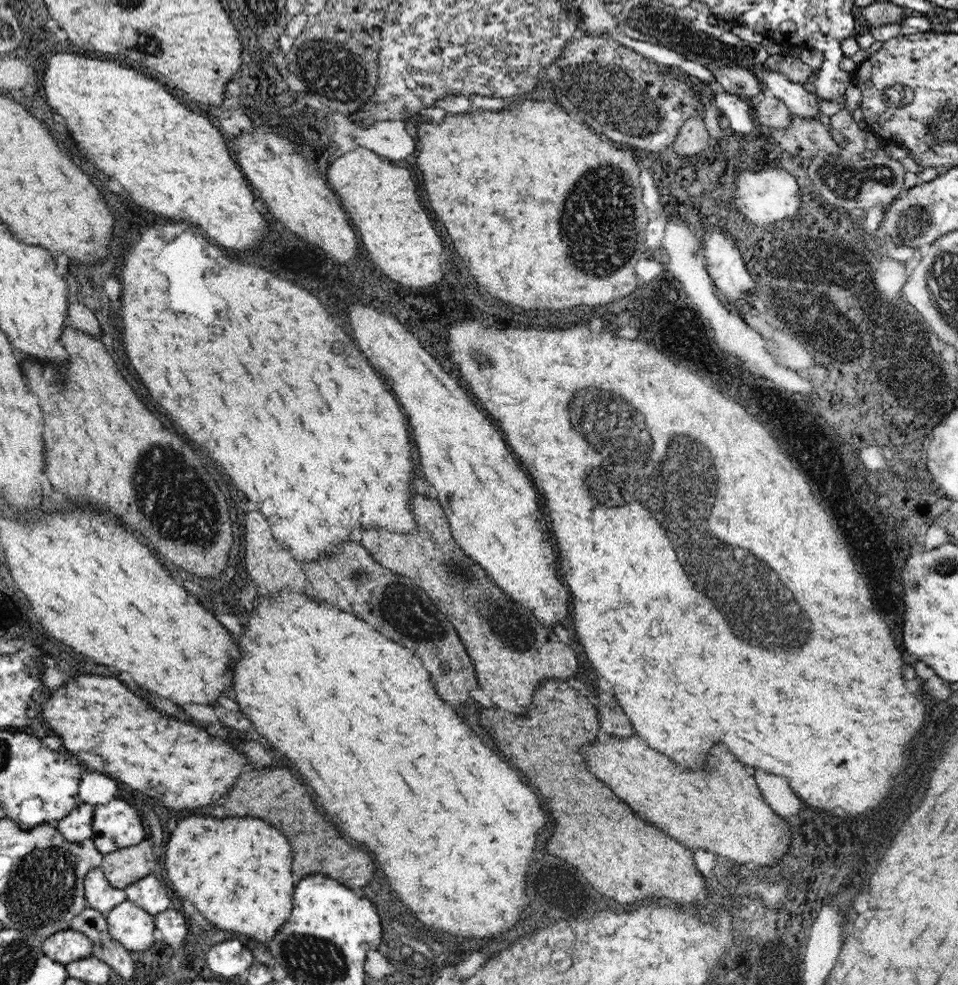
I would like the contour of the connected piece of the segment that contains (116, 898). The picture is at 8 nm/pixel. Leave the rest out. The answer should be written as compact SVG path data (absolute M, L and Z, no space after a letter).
M101 867L92 868L84 878L84 894L86 907L98 909L106 914L118 903L127 899L125 889L114 888L104 876Z

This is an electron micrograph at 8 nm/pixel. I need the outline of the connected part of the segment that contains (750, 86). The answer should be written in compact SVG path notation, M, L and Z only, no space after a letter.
M710 64L707 68L710 69L710 72L713 72L715 80L730 94L738 95L746 100L752 99L752 96L759 96L760 98L766 96L761 82L746 68L715 64Z

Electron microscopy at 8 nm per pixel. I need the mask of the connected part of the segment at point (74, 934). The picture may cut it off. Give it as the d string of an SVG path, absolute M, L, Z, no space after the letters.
M72 929L55 932L41 941L44 954L64 966L92 954L92 941L82 932Z

